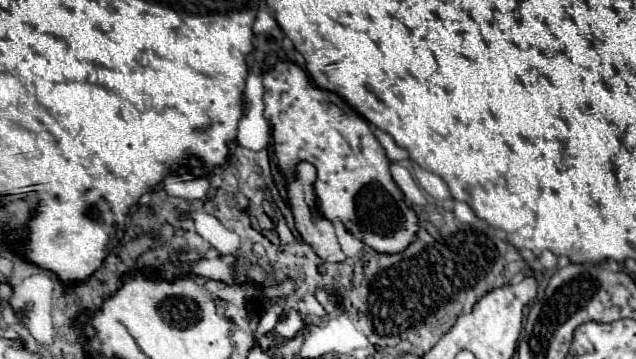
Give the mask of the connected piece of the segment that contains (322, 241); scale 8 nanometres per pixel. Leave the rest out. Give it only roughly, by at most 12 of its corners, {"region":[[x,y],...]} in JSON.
{"region":[[300,163],[288,181],[296,229],[322,259],[346,261],[334,225],[314,203],[316,171]]}

